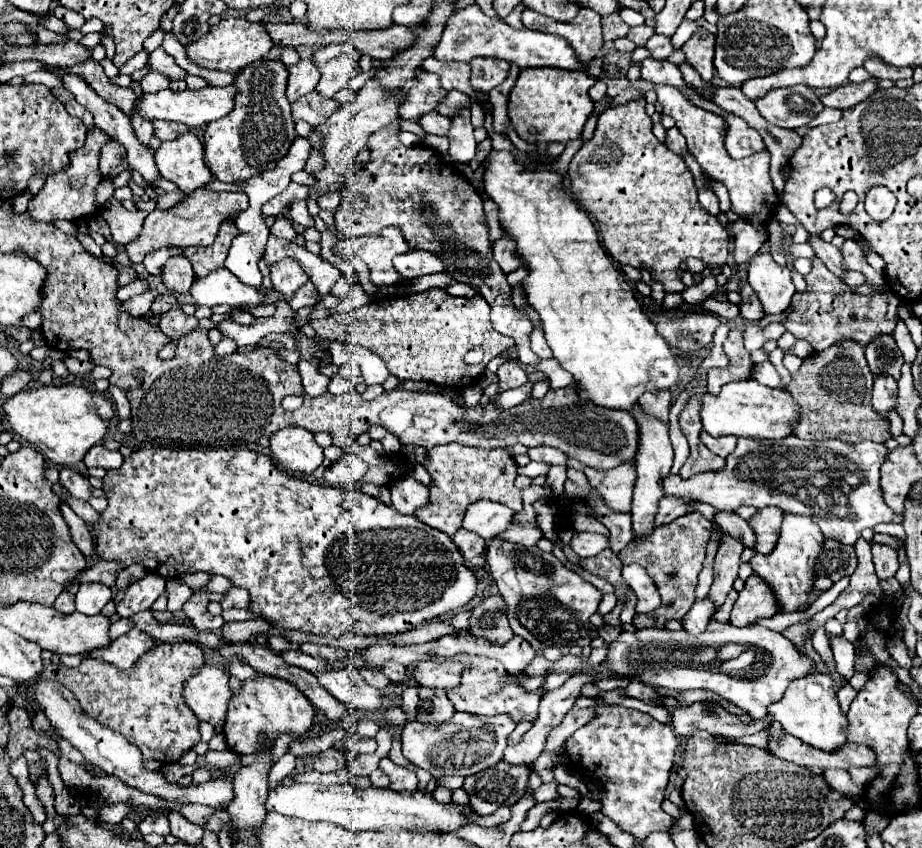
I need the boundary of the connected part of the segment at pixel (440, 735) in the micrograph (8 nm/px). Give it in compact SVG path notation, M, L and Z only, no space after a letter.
M454 713L450 721L442 725L406 723L402 729L402 753L416 767L428 771L432 777L448 775L474 775L496 765L506 749L506 739L514 731L516 723L508 717L480 717L468 713Z

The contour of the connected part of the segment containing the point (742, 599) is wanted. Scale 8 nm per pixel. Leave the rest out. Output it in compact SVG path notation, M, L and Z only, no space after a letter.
M750 575L750 579L746 581L746 587L740 591L734 603L730 623L736 627L748 627L758 617L772 617L778 611L780 607L778 607L776 595L768 587L768 583L762 581L758 575Z

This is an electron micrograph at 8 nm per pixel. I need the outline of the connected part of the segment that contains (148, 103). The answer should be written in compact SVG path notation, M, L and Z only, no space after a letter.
M228 85L228 87L204 87L200 91L182 91L176 93L172 89L164 89L158 93L146 93L138 107L140 107L140 115L144 115L146 119L166 119L166 121L176 121L176 123L184 123L190 129L206 125L210 121L216 121L220 117L224 117L226 113L232 111L232 101L236 95L236 87Z

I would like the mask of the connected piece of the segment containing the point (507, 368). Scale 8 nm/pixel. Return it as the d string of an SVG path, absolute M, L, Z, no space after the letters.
M510 359L510 361L506 361L498 371L496 371L496 375L498 375L498 393L496 395L492 395L490 399L496 399L500 393L504 393L504 391L508 391L508 389L514 389L514 387L520 387L520 385L524 385L526 381L528 381L528 375L518 367L518 361L516 359Z

